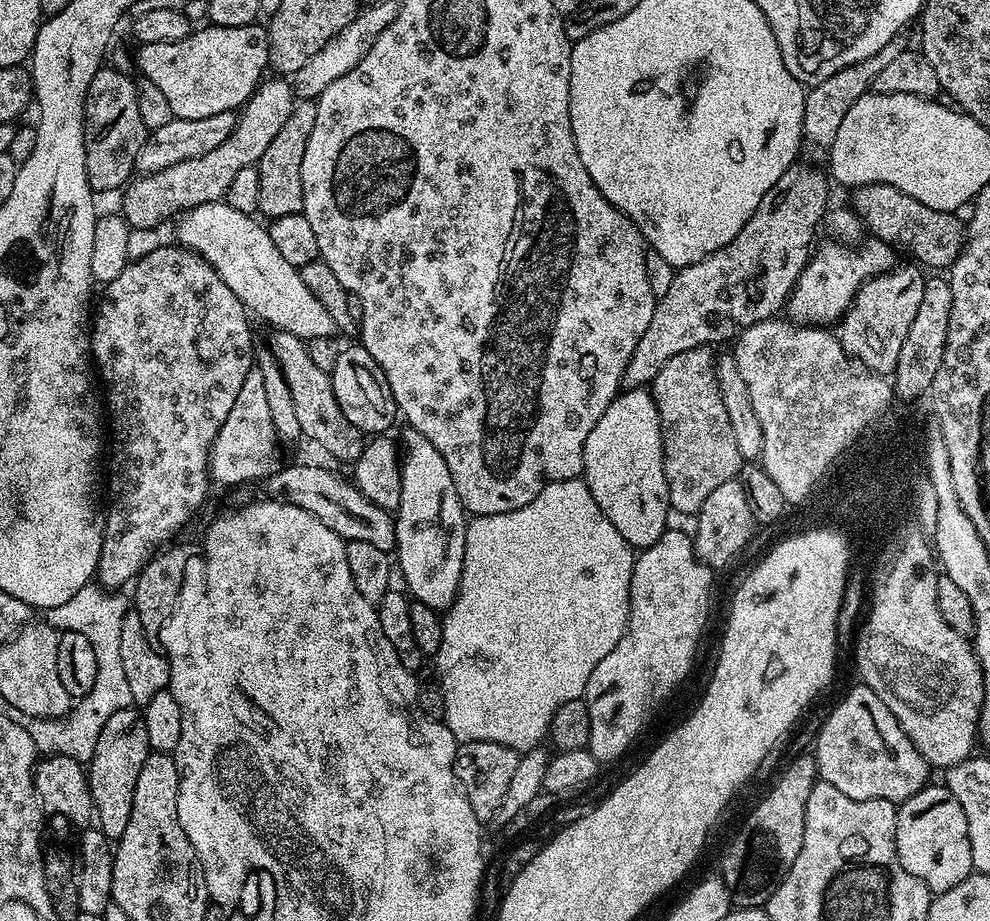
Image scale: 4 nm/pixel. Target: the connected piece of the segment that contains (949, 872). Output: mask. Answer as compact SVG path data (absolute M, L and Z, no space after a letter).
M929 783L921 792L899 805L896 814L896 853L906 871L914 874L914 878L921 880L933 894L950 890L973 875L966 814L962 814L958 798L954 798L943 783Z

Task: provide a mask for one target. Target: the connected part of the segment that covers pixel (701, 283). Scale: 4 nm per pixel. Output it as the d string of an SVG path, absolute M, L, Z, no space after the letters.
M793 166L770 186L770 190L758 202L758 210L750 214L750 222L738 230L738 234L726 246L714 250L702 262L694 262L688 268L681 268L675 273L670 290L664 297L657 299L654 318L650 318L650 326L646 326L646 334L638 338L638 346L634 346L634 354L630 354L628 365L624 371L625 389L644 388L651 385L652 379L674 358L674 354L682 354L682 350L694 350L705 346L717 346L723 340L735 341L740 333L750 326L769 319L773 314L785 307L788 295L796 284L797 278L808 264L813 251L812 239L816 236L816 227L821 227L826 213L829 211L828 184L830 180L823 171L816 168L800 168Z

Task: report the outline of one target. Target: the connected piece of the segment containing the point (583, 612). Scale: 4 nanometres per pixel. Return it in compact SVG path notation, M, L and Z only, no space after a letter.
M580 478L547 484L536 495L534 502L513 512L472 516L468 520L460 589L452 605L443 613L442 646L434 657L436 672L440 675L438 691L443 696L442 719L444 725L456 735L457 741L489 740L523 754L537 747L543 741L540 739L545 739L549 735L555 712L564 703L583 697L586 682L590 674L594 674L594 666L598 666L598 662L602 662L602 658L606 658L606 654L610 654L610 650L618 646L624 631L628 629L628 603L633 563L633 548L624 541L622 534L618 534L618 530L614 530L610 518L602 514L598 502L594 502L590 490Z

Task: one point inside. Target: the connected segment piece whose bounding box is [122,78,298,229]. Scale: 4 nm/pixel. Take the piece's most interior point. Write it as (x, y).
(150, 198)

